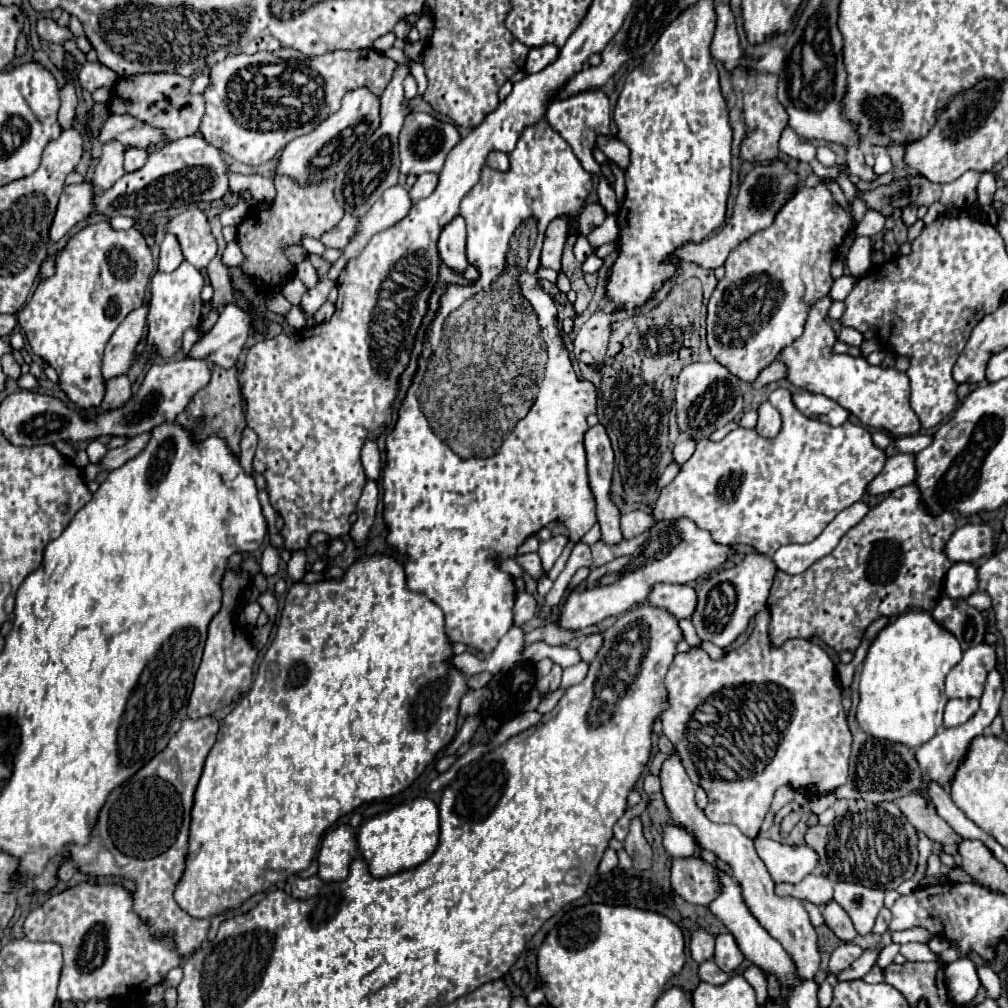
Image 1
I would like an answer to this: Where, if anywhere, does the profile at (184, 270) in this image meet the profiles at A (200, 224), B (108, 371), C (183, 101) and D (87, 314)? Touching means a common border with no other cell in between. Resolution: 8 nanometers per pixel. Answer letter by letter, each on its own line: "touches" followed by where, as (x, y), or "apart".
A: touches (192, 264)
B: touches (147, 312)
C: apart
D: touches (149, 279)

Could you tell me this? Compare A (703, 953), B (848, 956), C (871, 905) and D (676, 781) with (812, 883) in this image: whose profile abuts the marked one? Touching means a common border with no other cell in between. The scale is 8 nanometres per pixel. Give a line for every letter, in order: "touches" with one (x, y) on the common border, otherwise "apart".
A: apart
B: apart
C: touches (833, 891)
D: touches (787, 895)

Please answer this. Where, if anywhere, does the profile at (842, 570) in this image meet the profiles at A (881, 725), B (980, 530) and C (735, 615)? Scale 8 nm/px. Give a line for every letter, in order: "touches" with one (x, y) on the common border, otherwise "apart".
A: touches (910, 610)
B: touches (944, 546)
C: touches (769, 589)

